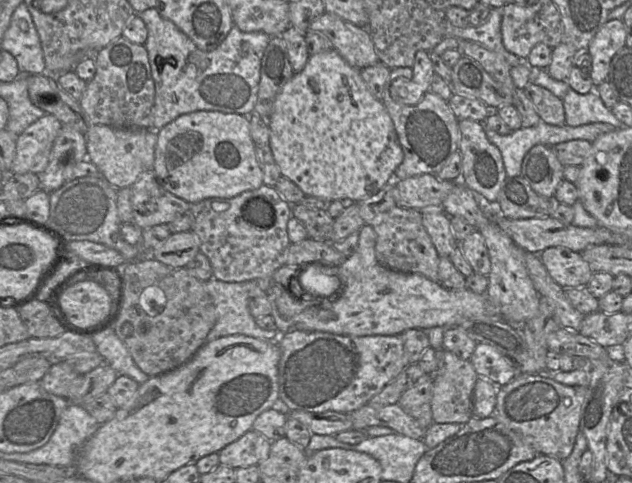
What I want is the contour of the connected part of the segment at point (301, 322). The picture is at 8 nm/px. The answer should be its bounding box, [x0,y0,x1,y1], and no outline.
[294,224,502,336]

